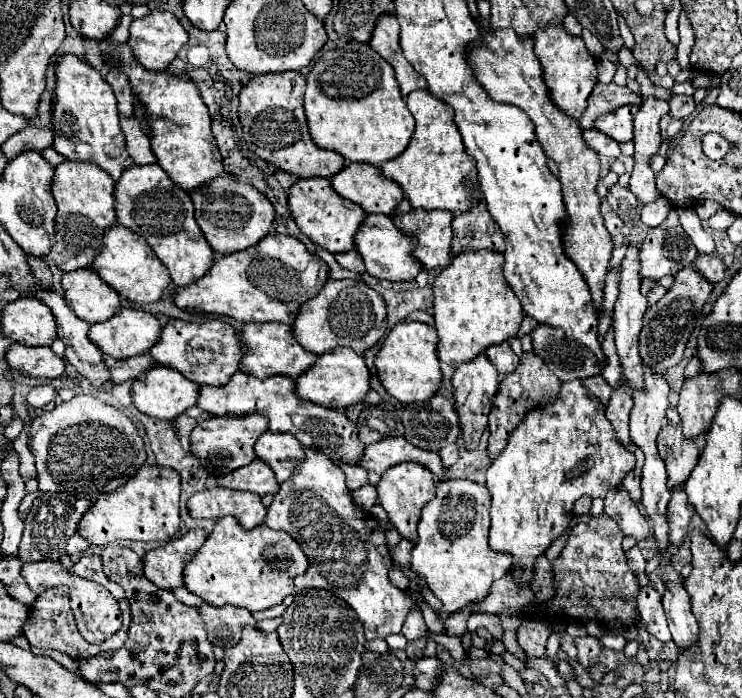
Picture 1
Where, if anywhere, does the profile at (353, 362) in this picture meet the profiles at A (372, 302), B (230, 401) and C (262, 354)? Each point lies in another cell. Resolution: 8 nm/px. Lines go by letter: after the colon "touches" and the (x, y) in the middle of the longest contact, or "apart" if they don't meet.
A: touches (341, 347)
B: touches (310, 401)
C: touches (307, 368)

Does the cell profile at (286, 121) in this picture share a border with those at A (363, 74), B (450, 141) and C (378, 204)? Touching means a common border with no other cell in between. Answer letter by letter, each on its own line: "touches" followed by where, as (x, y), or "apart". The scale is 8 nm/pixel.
A: touches (309, 130)
B: apart
C: touches (338, 171)

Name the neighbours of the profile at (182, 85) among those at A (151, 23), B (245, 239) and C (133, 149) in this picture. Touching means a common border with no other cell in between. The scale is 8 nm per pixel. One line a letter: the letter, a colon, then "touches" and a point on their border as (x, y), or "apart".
A: touches (141, 64)
B: touches (204, 183)
C: touches (151, 149)

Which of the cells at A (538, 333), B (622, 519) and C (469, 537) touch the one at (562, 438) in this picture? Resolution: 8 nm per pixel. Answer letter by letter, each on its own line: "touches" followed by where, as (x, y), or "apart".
A: touches (571, 380)
B: touches (611, 488)
C: touches (489, 528)

